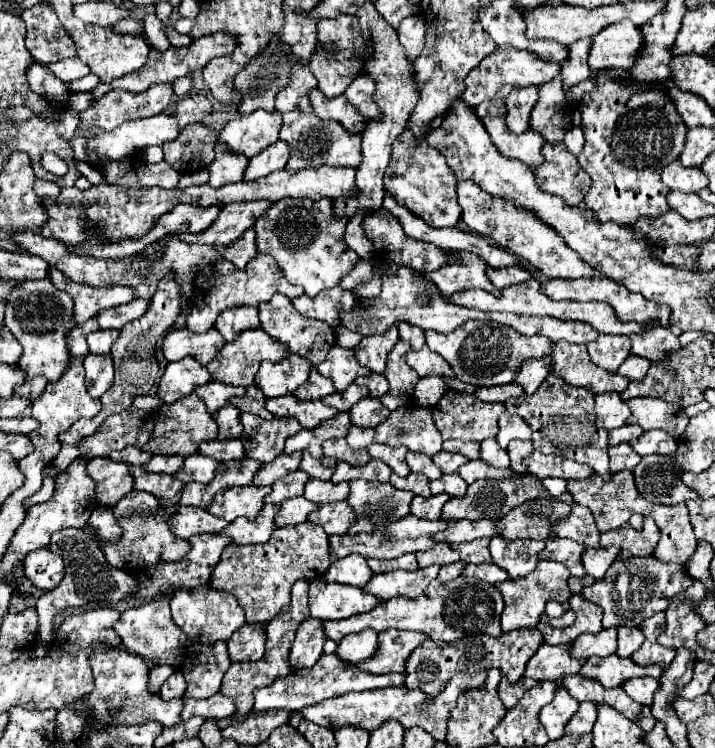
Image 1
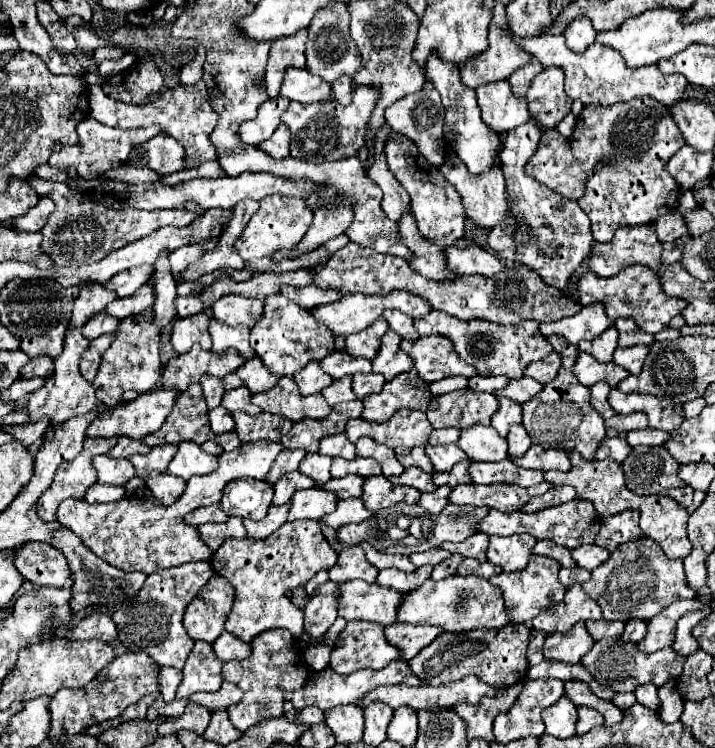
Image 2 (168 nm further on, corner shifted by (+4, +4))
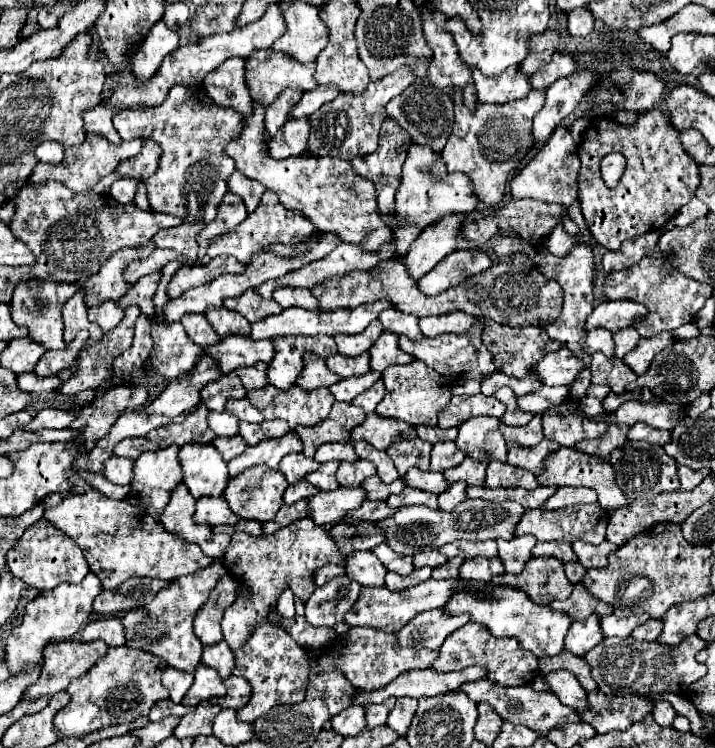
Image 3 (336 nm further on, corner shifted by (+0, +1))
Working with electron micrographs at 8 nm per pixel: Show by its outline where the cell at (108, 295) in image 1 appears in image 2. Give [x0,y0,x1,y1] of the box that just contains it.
[106,266,154,298]

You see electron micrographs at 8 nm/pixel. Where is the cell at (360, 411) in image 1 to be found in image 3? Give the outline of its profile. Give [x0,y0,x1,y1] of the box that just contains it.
[376,359,454,425]

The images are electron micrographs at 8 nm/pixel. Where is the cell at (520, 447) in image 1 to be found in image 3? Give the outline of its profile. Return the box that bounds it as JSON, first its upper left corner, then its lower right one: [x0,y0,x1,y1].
[500,413,544,447]

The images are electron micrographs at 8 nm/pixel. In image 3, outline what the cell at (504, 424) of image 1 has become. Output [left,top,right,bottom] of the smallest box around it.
[502,407,532,425]

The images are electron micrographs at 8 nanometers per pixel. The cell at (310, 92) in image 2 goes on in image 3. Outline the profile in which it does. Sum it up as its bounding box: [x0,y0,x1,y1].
[244,49,318,107]

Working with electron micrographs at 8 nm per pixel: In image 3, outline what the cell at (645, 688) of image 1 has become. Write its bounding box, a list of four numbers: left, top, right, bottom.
[652,701,676,727]

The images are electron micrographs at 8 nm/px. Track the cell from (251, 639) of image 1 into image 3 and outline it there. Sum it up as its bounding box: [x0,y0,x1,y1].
[200,641,234,679]

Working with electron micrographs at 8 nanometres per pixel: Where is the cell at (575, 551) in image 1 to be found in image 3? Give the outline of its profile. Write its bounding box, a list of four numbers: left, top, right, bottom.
[532,541,576,563]

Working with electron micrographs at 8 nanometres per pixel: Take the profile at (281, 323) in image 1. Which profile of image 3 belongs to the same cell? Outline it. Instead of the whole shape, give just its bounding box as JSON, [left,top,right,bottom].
[268,337,336,389]

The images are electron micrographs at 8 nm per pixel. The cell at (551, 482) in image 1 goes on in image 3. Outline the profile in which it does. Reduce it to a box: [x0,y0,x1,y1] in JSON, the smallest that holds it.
[486,461,538,489]

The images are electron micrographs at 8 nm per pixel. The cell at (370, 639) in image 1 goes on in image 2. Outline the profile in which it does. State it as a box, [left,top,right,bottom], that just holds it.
[330,622,398,674]

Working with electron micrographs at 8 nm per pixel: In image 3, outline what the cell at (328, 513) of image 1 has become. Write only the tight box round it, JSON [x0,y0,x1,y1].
[350,501,394,521]

